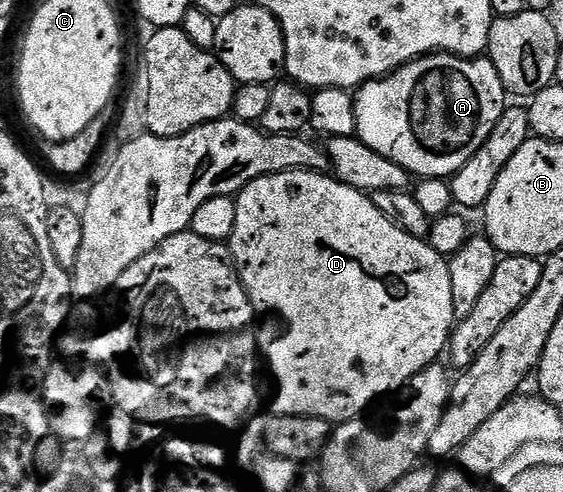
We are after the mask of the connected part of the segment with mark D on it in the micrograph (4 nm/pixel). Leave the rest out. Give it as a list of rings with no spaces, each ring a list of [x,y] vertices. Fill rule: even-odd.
[[[281,171],[275,175],[265,175],[259,179],[253,179],[252,182],[242,188],[237,196],[238,204],[236,205],[236,229],[232,229],[232,237],[228,240],[230,249],[230,257],[235,267],[238,269],[238,279],[246,286],[246,292],[250,298],[250,304],[254,306],[255,312],[260,316],[260,330],[258,331],[258,342],[260,344],[260,355],[264,360],[264,367],[270,370],[270,375],[274,378],[274,415],[311,415],[312,417],[320,417],[331,421],[345,421],[348,419],[357,419],[373,405],[377,399],[382,399],[385,395],[390,395],[393,391],[401,392],[403,388],[409,384],[410,380],[415,379],[425,367],[430,367],[439,362],[438,354],[447,350],[451,334],[456,326],[454,318],[454,306],[452,305],[452,277],[450,276],[449,262],[440,253],[436,253],[436,249],[432,249],[426,239],[417,239],[408,233],[404,233],[404,229],[400,229],[392,221],[388,221],[388,217],[384,217],[384,213],[380,213],[380,209],[376,209],[373,198],[365,191],[357,191],[352,189],[348,184],[341,183],[336,177],[331,177],[326,173],[316,171]]]

